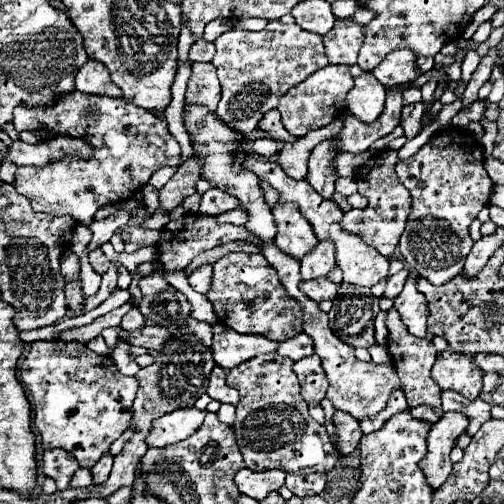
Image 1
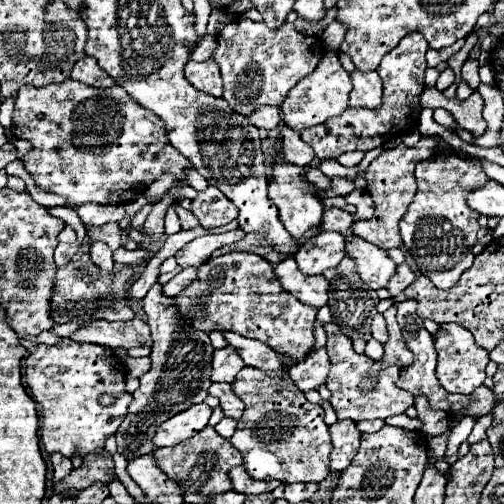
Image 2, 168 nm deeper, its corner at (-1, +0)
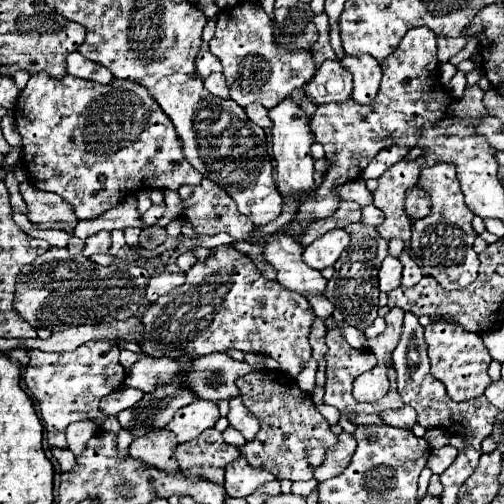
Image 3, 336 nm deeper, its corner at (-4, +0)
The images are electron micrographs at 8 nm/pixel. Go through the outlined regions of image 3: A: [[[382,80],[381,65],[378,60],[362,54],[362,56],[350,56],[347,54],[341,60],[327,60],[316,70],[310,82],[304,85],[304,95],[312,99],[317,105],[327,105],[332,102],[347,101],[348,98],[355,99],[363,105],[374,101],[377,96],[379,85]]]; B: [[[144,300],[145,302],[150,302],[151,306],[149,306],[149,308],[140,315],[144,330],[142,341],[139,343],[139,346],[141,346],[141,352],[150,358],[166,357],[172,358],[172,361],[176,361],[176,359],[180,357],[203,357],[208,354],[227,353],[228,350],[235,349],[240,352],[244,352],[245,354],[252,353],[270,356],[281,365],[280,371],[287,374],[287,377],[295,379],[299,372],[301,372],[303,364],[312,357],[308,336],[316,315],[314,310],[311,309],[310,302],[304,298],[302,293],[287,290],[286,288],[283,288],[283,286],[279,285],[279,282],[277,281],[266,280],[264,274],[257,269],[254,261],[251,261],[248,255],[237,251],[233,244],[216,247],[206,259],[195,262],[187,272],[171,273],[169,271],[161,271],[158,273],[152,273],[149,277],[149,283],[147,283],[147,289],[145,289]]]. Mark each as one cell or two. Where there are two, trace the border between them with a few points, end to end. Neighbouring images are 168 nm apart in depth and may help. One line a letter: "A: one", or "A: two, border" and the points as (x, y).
A: two, border (339, 60), (351, 75), (352, 97)
B: two, border (184, 273), (184, 281), (180, 285), (157, 297), (151, 303)

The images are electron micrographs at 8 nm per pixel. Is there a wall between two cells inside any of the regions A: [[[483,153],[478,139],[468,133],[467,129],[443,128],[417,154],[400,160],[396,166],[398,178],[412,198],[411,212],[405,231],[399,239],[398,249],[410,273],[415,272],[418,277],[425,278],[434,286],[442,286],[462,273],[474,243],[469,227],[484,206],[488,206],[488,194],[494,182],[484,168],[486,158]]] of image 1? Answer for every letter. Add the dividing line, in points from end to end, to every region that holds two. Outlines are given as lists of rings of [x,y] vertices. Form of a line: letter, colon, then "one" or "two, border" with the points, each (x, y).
A: one

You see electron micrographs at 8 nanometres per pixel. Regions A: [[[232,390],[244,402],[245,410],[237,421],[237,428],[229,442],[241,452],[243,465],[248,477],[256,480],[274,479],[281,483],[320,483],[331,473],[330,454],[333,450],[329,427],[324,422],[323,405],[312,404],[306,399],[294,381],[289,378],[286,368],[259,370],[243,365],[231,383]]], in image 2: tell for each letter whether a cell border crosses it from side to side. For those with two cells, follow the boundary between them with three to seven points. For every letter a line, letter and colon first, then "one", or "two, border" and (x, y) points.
A: one

